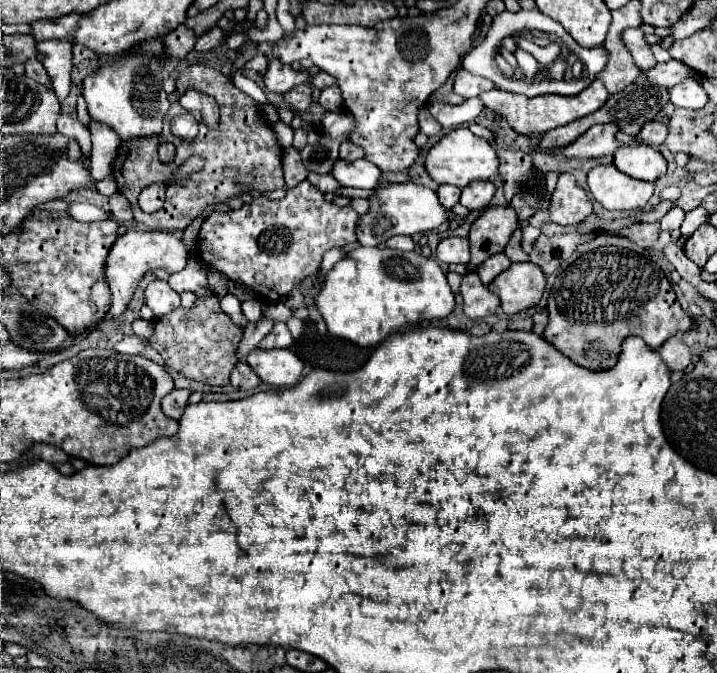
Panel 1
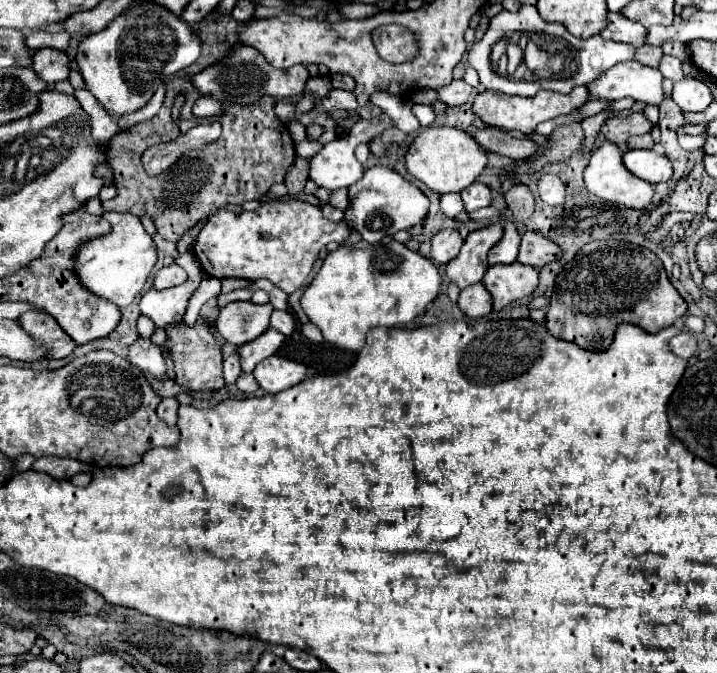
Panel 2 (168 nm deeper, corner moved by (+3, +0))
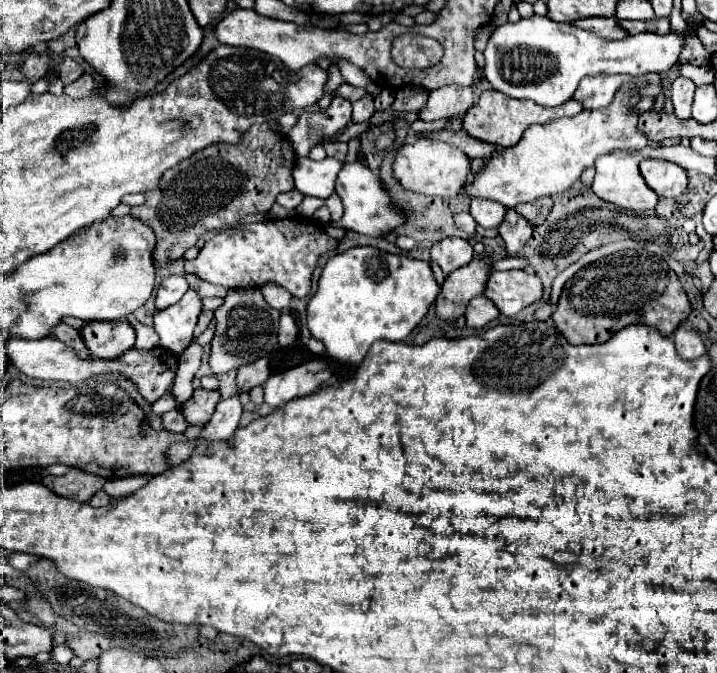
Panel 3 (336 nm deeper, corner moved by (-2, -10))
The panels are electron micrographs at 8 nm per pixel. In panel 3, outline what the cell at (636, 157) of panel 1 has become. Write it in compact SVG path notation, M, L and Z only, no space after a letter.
M644 159L640 163L640 173L646 181L646 185L656 191L660 197L678 197L684 193L688 179L682 167L658 161L658 159Z

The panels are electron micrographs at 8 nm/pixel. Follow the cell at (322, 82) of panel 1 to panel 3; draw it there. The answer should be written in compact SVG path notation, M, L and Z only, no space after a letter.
M366 95L364 99L358 99L354 105L354 115L352 115L352 121L354 123L362 123L362 121L368 121L374 113L374 101L370 95Z

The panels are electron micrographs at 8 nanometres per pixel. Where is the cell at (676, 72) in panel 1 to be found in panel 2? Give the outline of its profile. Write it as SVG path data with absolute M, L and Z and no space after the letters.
M623 61L587 83L587 89L591 99L633 97L641 103L659 105L665 97L662 83L663 75L659 69L641 65L639 61Z

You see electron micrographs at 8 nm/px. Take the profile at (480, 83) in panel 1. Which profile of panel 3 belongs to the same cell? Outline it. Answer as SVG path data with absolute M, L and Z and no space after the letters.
M446 85L430 93L426 107L420 111L422 121L436 121L446 117L464 117L468 107L472 107L474 95L470 87Z

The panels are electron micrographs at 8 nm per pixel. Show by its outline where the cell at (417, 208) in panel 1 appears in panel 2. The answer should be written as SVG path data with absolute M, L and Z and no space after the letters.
M383 165L367 167L363 171L363 177L347 191L351 207L347 207L345 211L345 221L347 225L357 229L367 243L379 243L385 235L393 235L401 229L411 229L413 225L419 225L429 209L427 197L413 183L405 181L399 173Z

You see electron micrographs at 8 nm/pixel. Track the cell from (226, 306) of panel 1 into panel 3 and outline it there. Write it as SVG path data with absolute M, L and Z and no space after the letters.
M260 289L228 291L224 305L214 311L214 317L218 321L212 339L212 355L210 355L210 367L214 375L228 373L230 369L238 369L264 355L270 355L278 345L276 335L278 335L280 311L272 309L264 301Z

